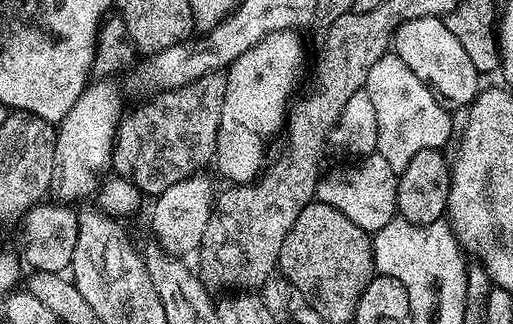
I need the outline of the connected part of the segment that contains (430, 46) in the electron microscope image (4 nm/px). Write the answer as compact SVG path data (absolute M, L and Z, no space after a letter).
M439 16L402 21L391 35L390 48L394 55L406 62L406 66L410 66L410 70L422 83L432 89L436 99L449 110L467 109L475 100L477 92L481 91L481 73L476 71L474 62L470 62L458 38L450 34L450 30Z

